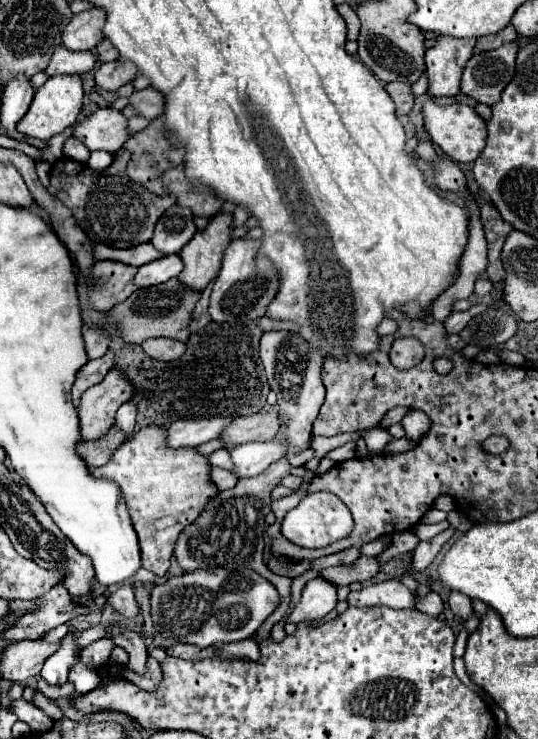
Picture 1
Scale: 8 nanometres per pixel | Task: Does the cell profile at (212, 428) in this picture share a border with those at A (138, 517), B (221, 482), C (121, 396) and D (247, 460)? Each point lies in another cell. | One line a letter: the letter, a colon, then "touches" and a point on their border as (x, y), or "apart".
A: touches (173, 447)
B: apart
C: apart
D: apart

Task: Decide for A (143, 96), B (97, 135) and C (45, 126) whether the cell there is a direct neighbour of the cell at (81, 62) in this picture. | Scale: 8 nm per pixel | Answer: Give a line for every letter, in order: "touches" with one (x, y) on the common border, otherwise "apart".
A: apart
B: apart
C: touches (65, 74)

